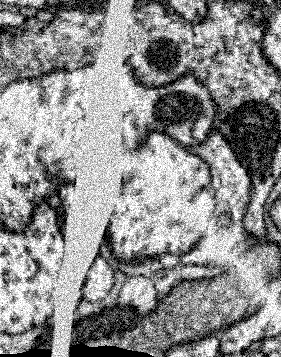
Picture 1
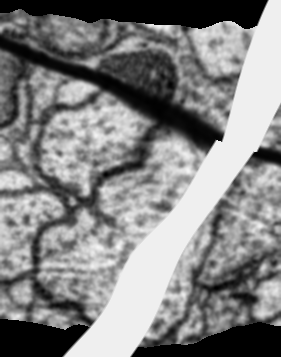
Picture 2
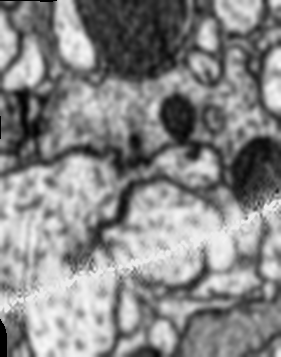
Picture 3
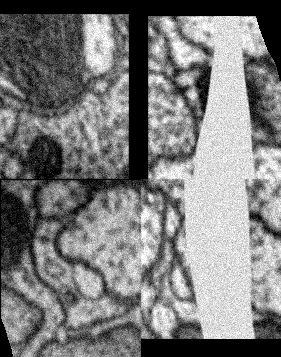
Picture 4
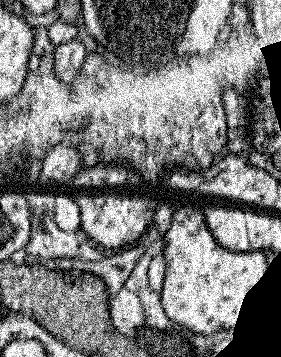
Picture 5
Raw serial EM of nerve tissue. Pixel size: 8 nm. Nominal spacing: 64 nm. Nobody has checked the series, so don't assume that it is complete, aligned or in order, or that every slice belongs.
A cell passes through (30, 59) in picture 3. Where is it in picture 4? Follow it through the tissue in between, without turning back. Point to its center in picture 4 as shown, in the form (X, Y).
(185, 57)

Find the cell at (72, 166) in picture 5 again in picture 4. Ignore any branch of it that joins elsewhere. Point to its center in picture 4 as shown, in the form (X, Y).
(61, 195)

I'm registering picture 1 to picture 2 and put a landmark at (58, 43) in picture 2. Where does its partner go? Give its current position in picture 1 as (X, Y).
(274, 220)

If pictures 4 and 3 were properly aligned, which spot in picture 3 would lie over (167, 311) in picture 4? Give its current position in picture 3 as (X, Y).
(151, 334)

